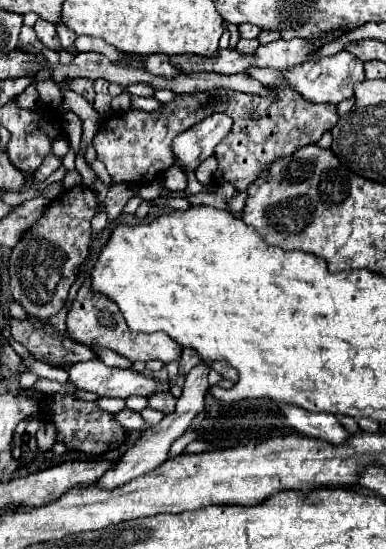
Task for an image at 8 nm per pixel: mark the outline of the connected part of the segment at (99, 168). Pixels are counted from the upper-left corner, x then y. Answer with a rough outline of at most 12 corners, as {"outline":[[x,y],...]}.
{"outline":[[98,160],[90,164],[97,177],[110,187],[113,181],[105,165]]}

